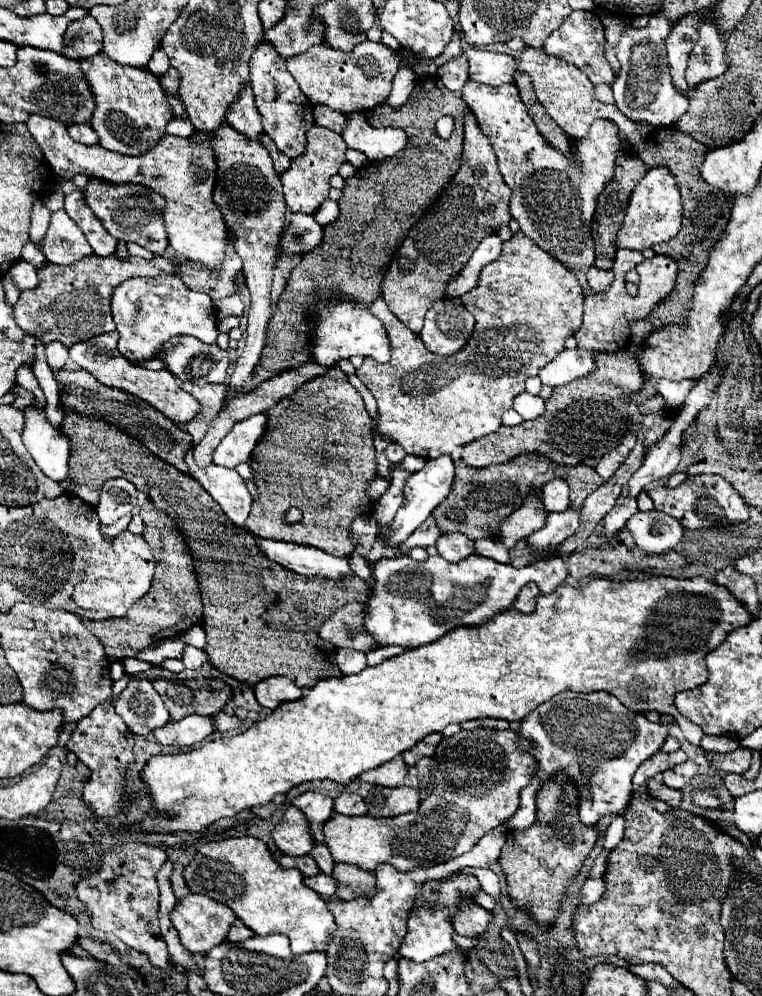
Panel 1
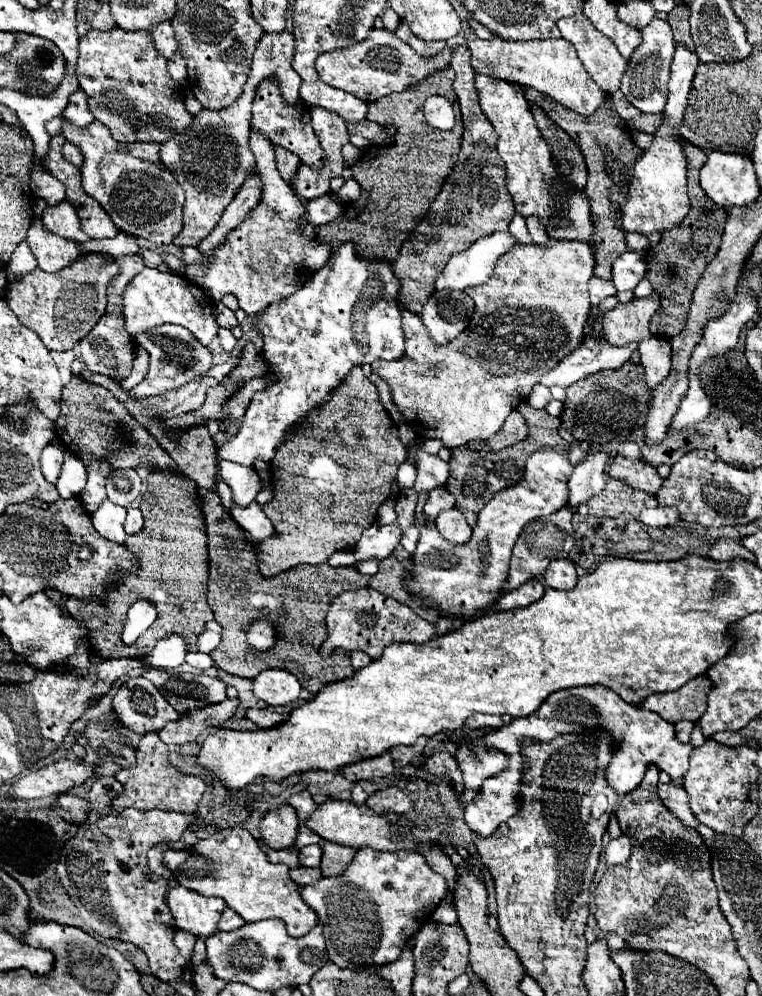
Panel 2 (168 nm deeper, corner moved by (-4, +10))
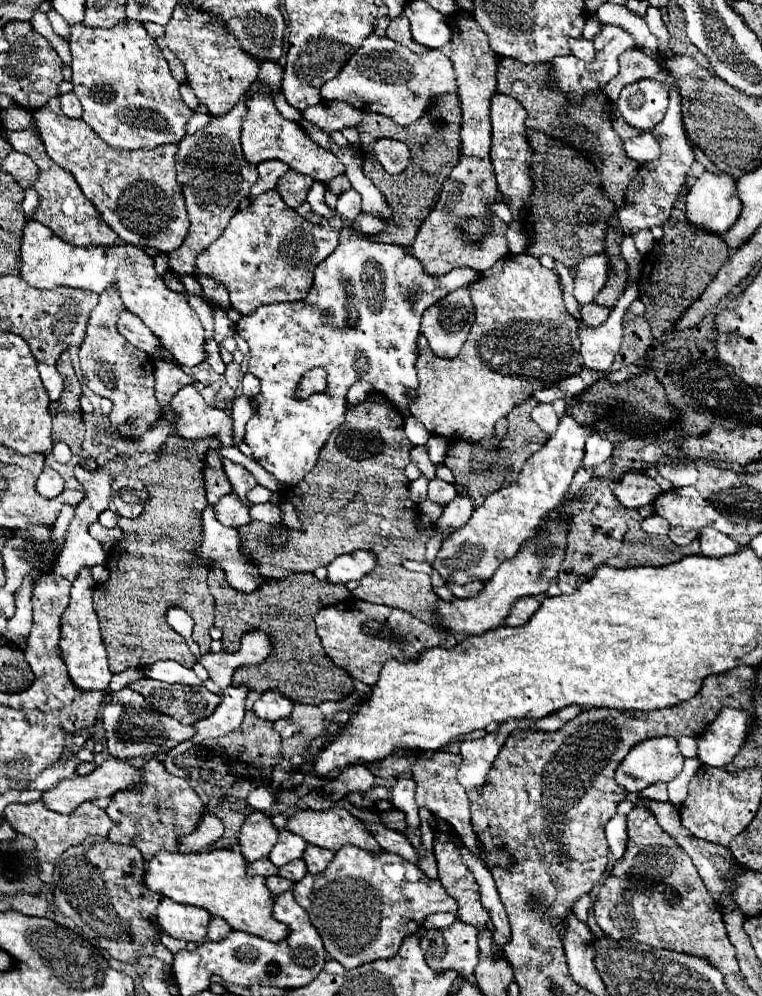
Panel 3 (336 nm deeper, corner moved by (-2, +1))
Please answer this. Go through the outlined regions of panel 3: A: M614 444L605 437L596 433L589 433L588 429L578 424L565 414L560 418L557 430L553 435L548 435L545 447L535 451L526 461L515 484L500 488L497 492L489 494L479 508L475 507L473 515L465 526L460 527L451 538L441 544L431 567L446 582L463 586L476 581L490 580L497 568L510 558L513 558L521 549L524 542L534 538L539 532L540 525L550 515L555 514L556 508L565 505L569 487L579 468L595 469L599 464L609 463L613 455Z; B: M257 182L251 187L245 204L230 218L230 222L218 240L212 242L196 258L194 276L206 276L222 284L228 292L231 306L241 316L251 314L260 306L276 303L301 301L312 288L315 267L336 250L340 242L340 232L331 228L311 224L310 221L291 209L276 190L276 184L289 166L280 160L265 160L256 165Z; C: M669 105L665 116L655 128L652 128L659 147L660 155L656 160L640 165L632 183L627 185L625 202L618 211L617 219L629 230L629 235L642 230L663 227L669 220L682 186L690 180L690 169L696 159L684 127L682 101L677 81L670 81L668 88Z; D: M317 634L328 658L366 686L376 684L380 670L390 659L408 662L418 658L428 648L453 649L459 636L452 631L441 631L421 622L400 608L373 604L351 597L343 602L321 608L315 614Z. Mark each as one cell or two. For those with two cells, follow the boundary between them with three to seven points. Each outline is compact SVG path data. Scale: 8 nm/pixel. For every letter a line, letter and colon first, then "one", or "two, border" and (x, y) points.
A: two, border (589, 433), (585, 437), (582, 466)
B: two, border (275, 189), (266, 189), (247, 203)
C: one
D: one

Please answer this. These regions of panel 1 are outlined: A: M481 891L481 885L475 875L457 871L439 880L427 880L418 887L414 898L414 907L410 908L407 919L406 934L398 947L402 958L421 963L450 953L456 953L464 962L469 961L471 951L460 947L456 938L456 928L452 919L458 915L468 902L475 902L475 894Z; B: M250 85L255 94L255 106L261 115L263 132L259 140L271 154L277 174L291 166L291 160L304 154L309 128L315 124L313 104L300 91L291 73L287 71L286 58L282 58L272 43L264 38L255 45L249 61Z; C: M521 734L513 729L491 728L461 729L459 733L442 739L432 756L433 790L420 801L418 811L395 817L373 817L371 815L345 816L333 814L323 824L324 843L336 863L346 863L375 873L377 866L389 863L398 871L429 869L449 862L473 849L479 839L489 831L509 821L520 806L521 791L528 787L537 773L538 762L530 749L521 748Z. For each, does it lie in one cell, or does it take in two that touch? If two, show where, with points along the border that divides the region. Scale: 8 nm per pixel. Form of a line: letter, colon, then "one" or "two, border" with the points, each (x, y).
A: one
B: two, border (263, 133), (277, 146), (292, 159)
C: one

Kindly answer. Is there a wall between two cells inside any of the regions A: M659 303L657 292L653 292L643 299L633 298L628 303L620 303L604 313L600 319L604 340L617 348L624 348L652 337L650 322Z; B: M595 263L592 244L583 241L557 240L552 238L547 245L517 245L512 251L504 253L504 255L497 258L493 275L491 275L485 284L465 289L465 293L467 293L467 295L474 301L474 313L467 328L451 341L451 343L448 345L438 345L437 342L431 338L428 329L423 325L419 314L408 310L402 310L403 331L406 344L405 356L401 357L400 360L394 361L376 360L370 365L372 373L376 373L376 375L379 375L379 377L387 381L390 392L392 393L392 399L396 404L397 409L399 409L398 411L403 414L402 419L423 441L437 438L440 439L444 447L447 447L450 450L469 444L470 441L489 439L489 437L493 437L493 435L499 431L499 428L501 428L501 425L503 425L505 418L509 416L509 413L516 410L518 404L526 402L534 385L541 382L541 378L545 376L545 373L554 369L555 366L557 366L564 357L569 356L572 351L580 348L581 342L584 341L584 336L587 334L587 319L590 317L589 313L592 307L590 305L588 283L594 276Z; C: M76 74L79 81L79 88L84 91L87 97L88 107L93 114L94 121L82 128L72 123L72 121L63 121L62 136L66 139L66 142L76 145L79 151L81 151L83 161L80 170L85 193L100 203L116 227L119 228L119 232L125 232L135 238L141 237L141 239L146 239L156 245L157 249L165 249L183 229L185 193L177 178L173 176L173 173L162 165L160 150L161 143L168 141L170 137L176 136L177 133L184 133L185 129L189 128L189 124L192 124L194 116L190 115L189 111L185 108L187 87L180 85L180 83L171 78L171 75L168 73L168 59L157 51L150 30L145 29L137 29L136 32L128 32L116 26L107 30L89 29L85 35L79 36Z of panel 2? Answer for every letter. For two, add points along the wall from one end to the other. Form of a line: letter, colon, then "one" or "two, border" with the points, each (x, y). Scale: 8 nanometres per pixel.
A: one
B: one
C: two, border (94, 120), (98, 120), (114, 138), (121, 142), (153, 140), (160, 143)

